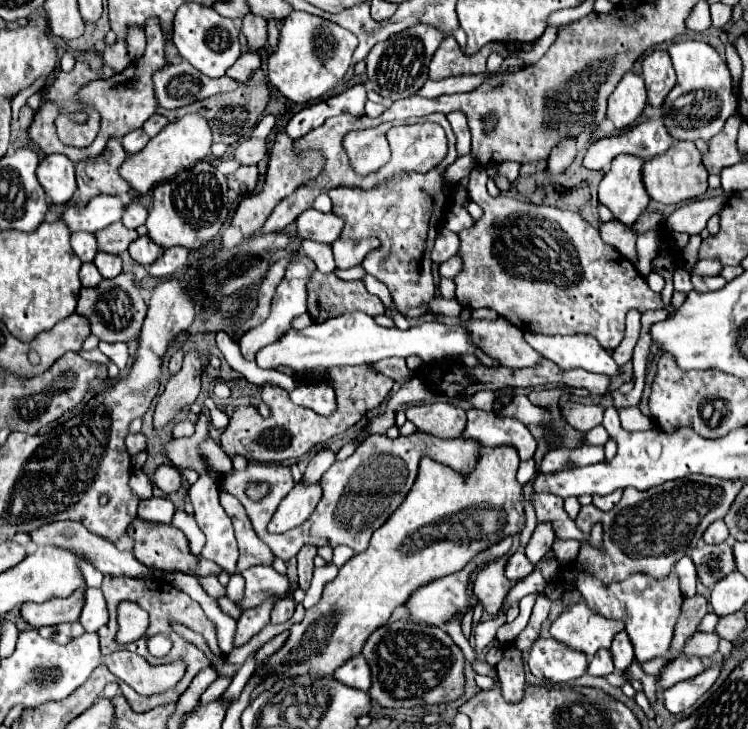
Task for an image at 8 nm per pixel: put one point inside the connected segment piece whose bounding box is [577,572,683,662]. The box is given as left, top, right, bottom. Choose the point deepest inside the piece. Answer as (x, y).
(649, 608)

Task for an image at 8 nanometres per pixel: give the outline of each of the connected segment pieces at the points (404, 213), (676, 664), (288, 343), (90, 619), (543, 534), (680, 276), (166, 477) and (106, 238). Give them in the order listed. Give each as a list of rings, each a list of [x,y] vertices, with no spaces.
[[[431,114],[421,118],[421,122],[437,122],[445,128],[449,138],[449,152],[435,170],[425,174],[399,174],[393,180],[385,182],[373,190],[361,188],[333,188],[329,198],[333,200],[333,214],[339,214],[345,222],[341,238],[343,240],[363,240],[363,238],[377,238],[381,242],[379,248],[371,250],[367,258],[361,262],[367,274],[375,276],[383,282],[393,298],[393,310],[385,310],[385,316],[393,318],[395,312],[403,314],[405,318],[419,318],[427,312],[427,302],[435,294],[435,284],[431,276],[431,250],[435,236],[439,232],[439,214],[435,210],[437,198],[443,202],[443,180],[441,172],[445,166],[455,162],[455,134],[451,124],[447,122],[445,114]]]
[[[679,656],[661,672],[659,684],[665,690],[665,688],[673,686],[675,682],[681,682],[681,680],[687,680],[687,678],[701,674],[703,670],[705,670],[705,666],[703,666],[699,656]]]
[[[462,308],[461,324],[441,324],[437,320],[433,322],[421,322],[417,326],[411,326],[409,330],[399,328],[383,328],[375,324],[375,320],[363,312],[353,314],[341,314],[337,318],[329,318],[325,322],[313,322],[311,326],[303,330],[289,330],[285,332],[277,342],[261,348],[257,352],[257,366],[259,368],[289,368],[295,374],[315,372],[315,370],[327,370],[331,366],[361,366],[361,364],[373,364],[383,358],[409,358],[419,356],[425,364],[435,364],[445,356],[465,356],[465,354],[477,354],[481,348],[473,342],[473,334],[467,330],[465,320],[469,320],[469,308]]]
[[[87,588],[85,590],[85,604],[79,616],[81,626],[85,628],[85,632],[97,632],[103,624],[107,624],[107,606],[105,606],[105,598],[101,594],[101,590],[97,588]]]
[[[543,522],[543,526],[535,528],[535,532],[533,532],[533,536],[531,536],[531,540],[529,540],[527,548],[525,548],[525,556],[533,564],[537,564],[551,550],[553,538],[555,538],[555,534],[553,534],[551,526],[547,526],[547,522]]]
[[[677,267],[673,274],[674,290],[688,294],[693,290],[691,275],[684,269]]]
[[[171,462],[167,464],[159,464],[155,474],[153,474],[153,482],[155,486],[163,492],[163,494],[171,494],[177,492],[181,486],[181,470],[175,468]]]
[[[115,222],[99,232],[95,232],[97,244],[101,252],[109,252],[109,254],[121,254],[123,250],[129,248],[129,244],[137,238],[137,230],[129,230],[125,228],[121,222]]]

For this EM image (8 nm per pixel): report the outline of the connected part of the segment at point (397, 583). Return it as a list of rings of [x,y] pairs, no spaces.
[[[511,446],[485,450],[481,448],[477,468],[473,474],[463,476],[443,464],[437,464],[431,458],[423,458],[413,490],[407,494],[403,504],[379,530],[375,530],[369,548],[339,568],[337,578],[325,584],[321,600],[307,610],[303,622],[291,626],[287,642],[257,668],[261,680],[265,682],[273,678],[277,682],[283,678],[295,678],[299,674],[319,674],[319,678],[325,678],[327,674],[333,674],[339,666],[343,666],[341,662],[347,662],[361,652],[367,638],[391,618],[397,606],[407,602],[413,590],[427,582],[433,582],[435,578],[463,570],[471,558],[487,550],[487,546],[493,546],[493,542],[519,534],[525,526],[523,488],[515,478],[519,462],[521,460],[517,456],[517,450]]]

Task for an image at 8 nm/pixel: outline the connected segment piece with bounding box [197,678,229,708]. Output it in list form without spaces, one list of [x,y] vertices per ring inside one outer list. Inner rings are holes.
[[[217,678],[217,680],[215,680],[215,682],[201,694],[201,700],[199,700],[197,708],[199,708],[199,706],[205,706],[207,702],[217,700],[217,698],[227,690],[227,686],[229,686],[229,680],[227,680],[227,678]]]

